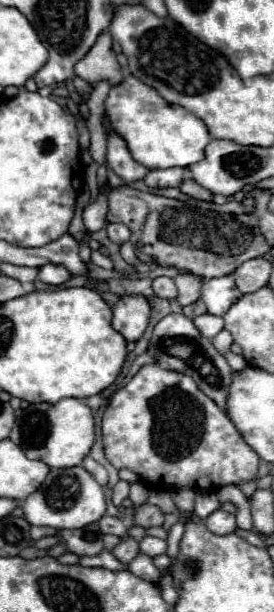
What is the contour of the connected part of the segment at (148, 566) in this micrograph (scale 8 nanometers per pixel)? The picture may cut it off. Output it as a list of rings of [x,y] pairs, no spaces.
[[[142,552],[128,564],[128,570],[130,570],[132,574],[148,580],[148,582],[156,582],[156,578],[158,578],[158,570],[156,570],[152,558],[146,556],[146,554],[142,554]]]

